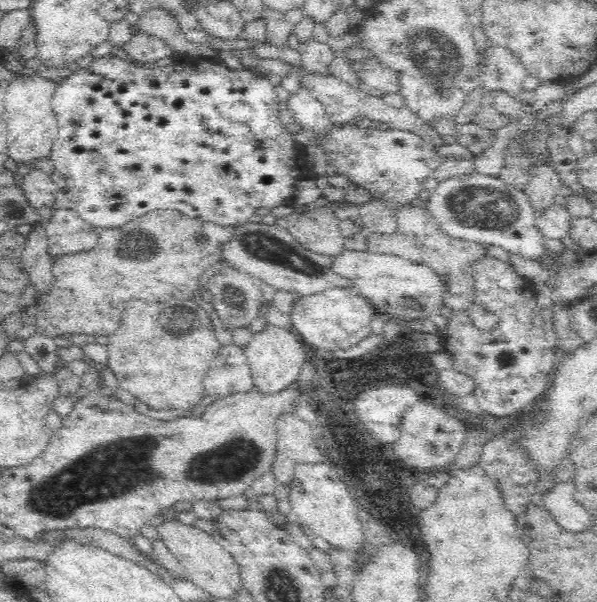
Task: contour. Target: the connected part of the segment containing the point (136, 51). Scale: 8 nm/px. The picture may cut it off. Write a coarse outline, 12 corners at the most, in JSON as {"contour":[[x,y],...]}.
{"contour":[[135,32],[122,48],[134,63],[172,53],[161,40]]}

